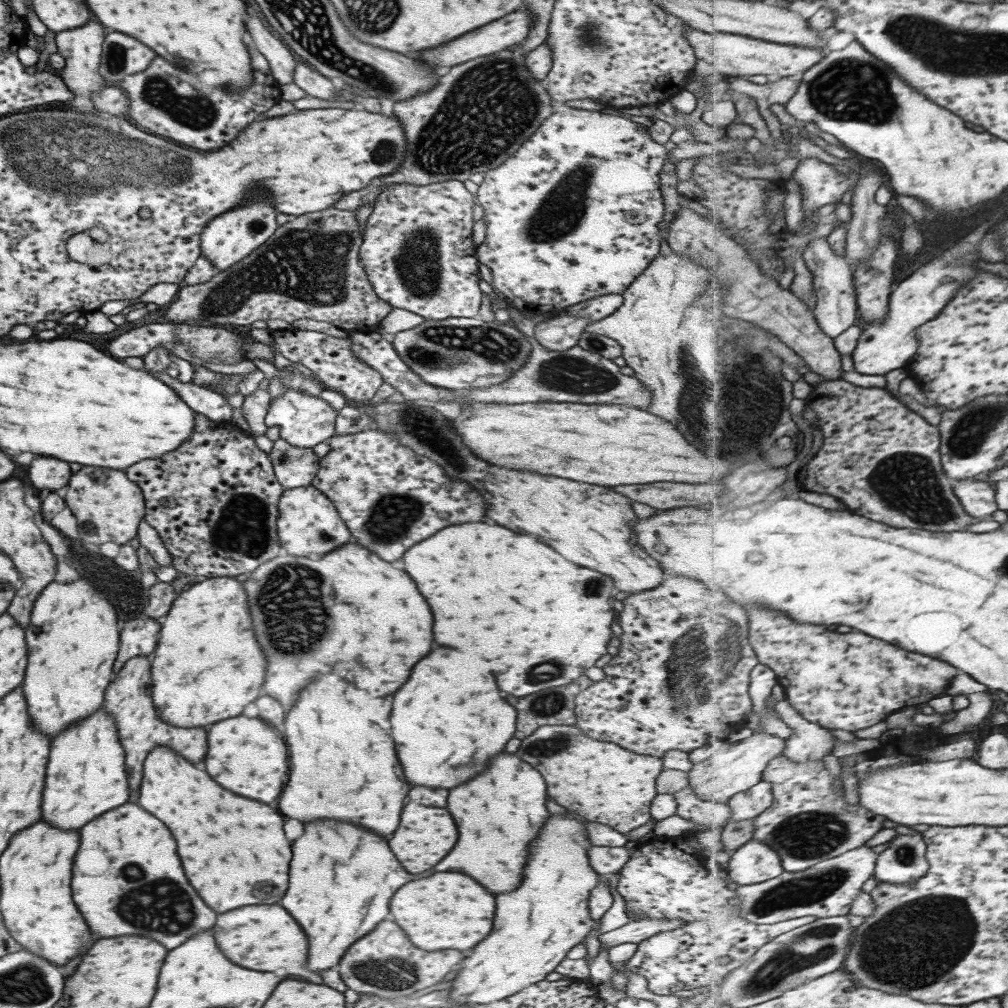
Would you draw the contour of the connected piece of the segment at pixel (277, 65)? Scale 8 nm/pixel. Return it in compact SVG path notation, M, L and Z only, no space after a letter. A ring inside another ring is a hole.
M249 16L245 20L248 40L265 57L270 75L279 86L292 82L292 72L296 61L281 40L271 36L259 18Z

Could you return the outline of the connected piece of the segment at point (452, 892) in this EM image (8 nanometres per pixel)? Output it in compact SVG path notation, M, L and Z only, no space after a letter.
M435 872L427 878L403 884L391 896L389 912L413 946L421 950L467 950L489 934L495 900L485 888L481 888L481 884L469 880L469 876L457 872Z

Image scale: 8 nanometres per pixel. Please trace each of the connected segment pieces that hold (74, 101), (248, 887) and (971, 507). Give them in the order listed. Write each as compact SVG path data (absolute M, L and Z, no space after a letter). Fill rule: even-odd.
M87 22L85 26L55 33L53 38L55 48L57 53L65 60L64 68L59 70L56 75L60 77L66 88L73 93L73 96L64 102L65 106L68 106L72 112L87 113L95 111L91 95L104 88L106 84L98 73L99 56L106 32L105 28L101 30L99 24Z
M153 747L146 754L137 804L169 828L177 842L177 854L189 884L217 914L247 904L273 904L283 896L287 888L287 860L291 860L291 850L281 830L283 818L273 808L225 792L225 788L213 782L203 770L197 770L181 756L169 752L167 747ZM257 884L261 884L261 896L253 896Z
M976 477L955 480L954 488L965 510L976 519L989 518L1000 509L996 501L996 487L989 481Z

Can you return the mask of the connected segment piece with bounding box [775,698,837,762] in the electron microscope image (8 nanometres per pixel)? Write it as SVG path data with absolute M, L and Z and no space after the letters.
M787 698L775 704L781 719L793 728L793 736L786 739L783 756L795 762L818 761L831 754L836 738L829 729L809 722Z

